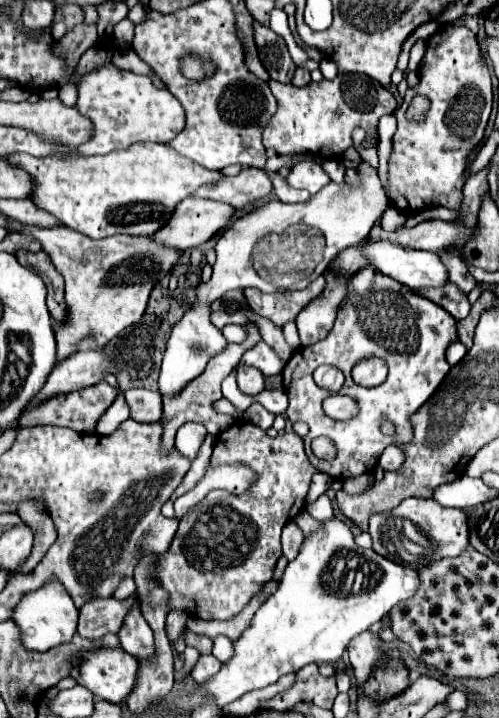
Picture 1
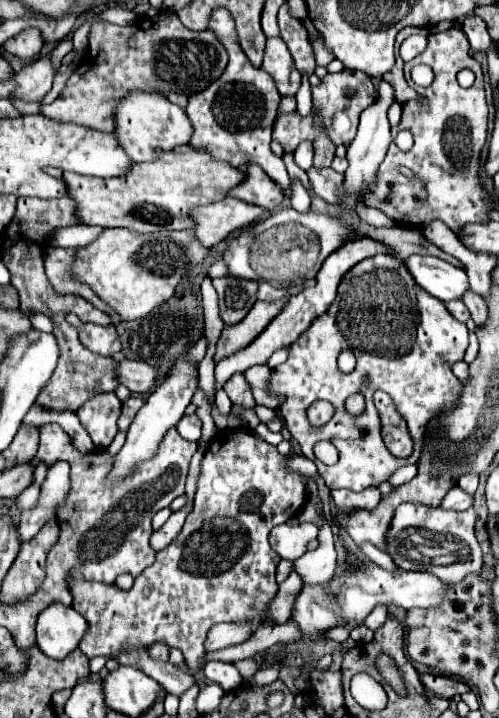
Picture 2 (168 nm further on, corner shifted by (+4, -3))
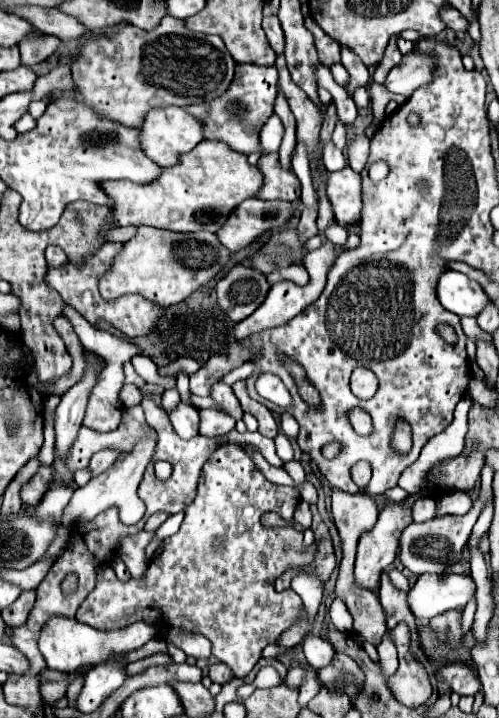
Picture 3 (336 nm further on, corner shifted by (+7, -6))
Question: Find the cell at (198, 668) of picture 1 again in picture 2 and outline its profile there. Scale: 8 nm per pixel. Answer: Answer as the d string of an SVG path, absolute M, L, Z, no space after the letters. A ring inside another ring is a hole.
M210 661L204 665L204 675L208 681L218 683L220 687L224 687L224 691L232 691L236 687L240 687L242 677L238 673L238 669L232 663L224 663L224 661Z

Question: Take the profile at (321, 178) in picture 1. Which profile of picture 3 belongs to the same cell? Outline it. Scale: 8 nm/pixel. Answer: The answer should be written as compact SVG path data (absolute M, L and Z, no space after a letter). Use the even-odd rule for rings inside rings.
M345 166L339 172L327 172L325 194L333 206L341 226L359 222L361 218L361 176Z

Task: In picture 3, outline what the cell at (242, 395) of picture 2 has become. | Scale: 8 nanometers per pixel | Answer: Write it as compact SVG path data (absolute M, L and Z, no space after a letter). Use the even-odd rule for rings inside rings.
M217 382L217 384L213 386L213 390L211 390L211 398L213 398L219 406L223 406L225 410L229 410L229 414L231 414L235 420L241 420L243 410L241 410L241 404L239 404L239 400L237 400L237 396L233 394L233 390L231 390L229 384Z

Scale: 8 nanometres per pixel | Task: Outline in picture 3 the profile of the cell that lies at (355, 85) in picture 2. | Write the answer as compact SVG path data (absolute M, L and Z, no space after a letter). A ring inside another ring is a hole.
M341 48L341 64L345 66L345 70L349 72L349 82L345 86L345 90L349 92L349 96L353 96L353 92L357 88L369 88L369 82L371 82L371 74L367 70L367 66L357 58L353 56L351 50L347 48Z

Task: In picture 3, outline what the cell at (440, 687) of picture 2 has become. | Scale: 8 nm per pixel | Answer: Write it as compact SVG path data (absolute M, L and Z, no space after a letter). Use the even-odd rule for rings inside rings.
M449 664L439 668L439 676L449 686L451 692L457 692L461 696L475 696L481 690L481 684L469 664Z

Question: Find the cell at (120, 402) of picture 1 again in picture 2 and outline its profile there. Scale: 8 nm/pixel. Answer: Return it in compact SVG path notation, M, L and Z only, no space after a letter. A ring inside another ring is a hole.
M96 393L76 411L80 423L84 425L98 449L106 449L116 437L116 421L120 417L120 407L122 403L116 393Z

